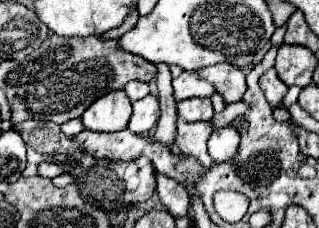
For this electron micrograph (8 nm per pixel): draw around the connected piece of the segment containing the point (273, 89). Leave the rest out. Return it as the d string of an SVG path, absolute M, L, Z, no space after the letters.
M273 68L267 70L267 72L259 78L259 86L261 86L267 102L271 104L271 108L277 108L277 106L281 104L283 96L285 96L285 92L287 92L285 82L281 82L281 78L277 76L277 72L275 72Z

